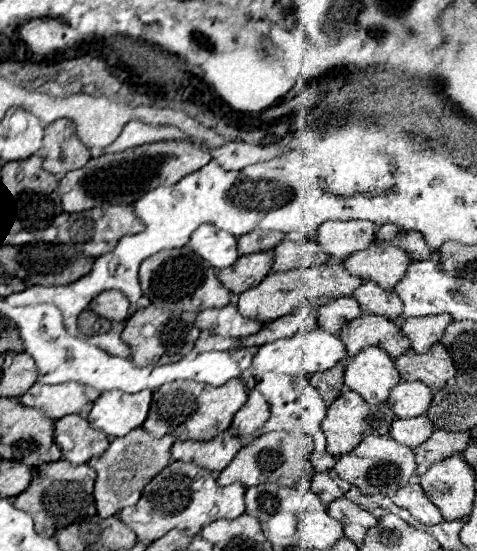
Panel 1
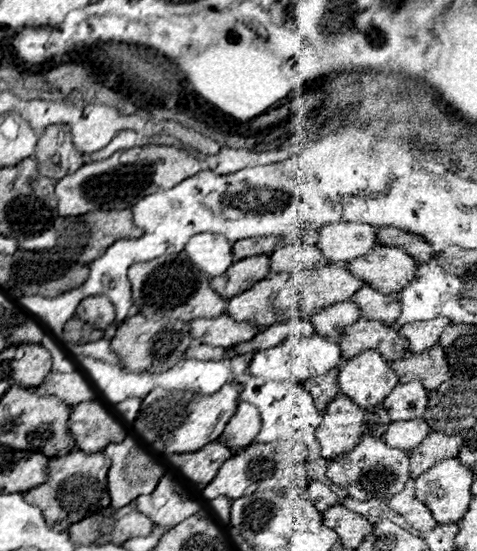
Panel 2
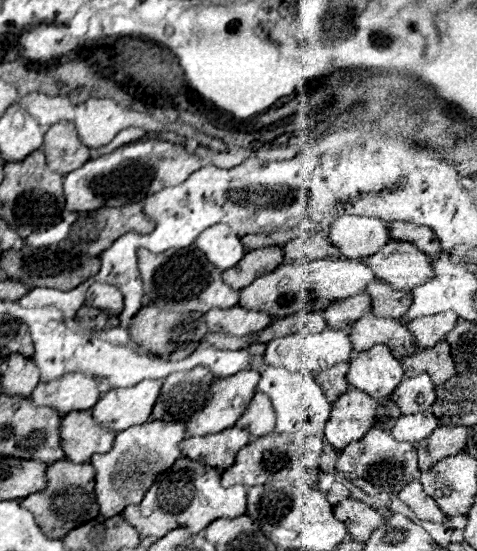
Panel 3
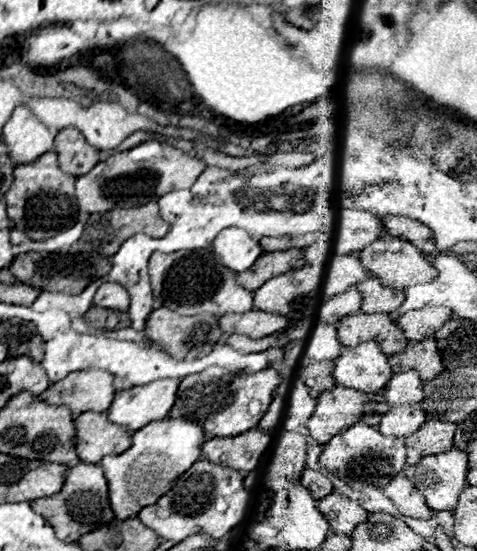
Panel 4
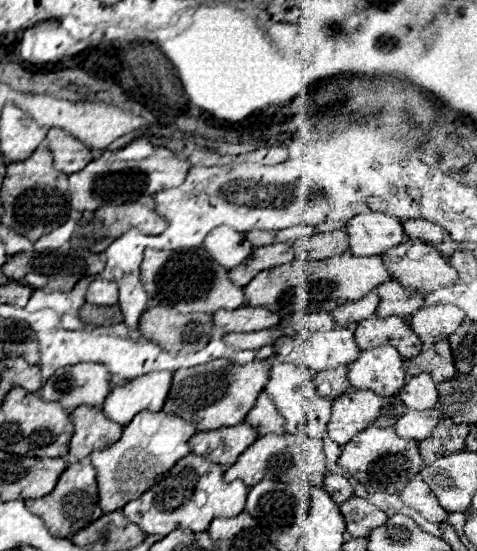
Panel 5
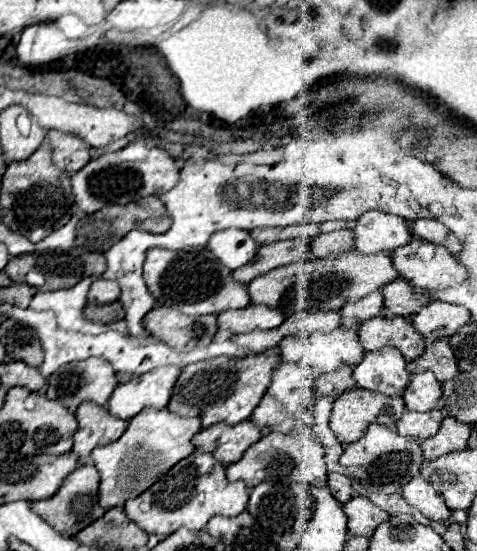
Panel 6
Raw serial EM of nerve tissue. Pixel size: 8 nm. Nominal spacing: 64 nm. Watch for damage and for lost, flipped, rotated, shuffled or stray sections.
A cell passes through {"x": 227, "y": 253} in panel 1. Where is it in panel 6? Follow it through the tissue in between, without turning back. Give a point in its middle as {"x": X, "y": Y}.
{"x": 234, "y": 247}

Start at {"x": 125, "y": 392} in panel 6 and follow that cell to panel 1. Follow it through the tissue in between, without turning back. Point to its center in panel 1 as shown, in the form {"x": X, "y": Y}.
{"x": 118, "y": 413}

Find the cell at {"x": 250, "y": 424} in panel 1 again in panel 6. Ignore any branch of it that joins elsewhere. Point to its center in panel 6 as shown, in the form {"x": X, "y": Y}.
{"x": 271, "y": 416}

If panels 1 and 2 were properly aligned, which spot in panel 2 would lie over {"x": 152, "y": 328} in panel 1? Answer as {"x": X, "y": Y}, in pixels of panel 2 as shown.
{"x": 139, "y": 338}

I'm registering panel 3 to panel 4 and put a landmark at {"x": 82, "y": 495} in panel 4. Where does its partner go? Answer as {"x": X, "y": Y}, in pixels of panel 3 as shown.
{"x": 71, "y": 492}

